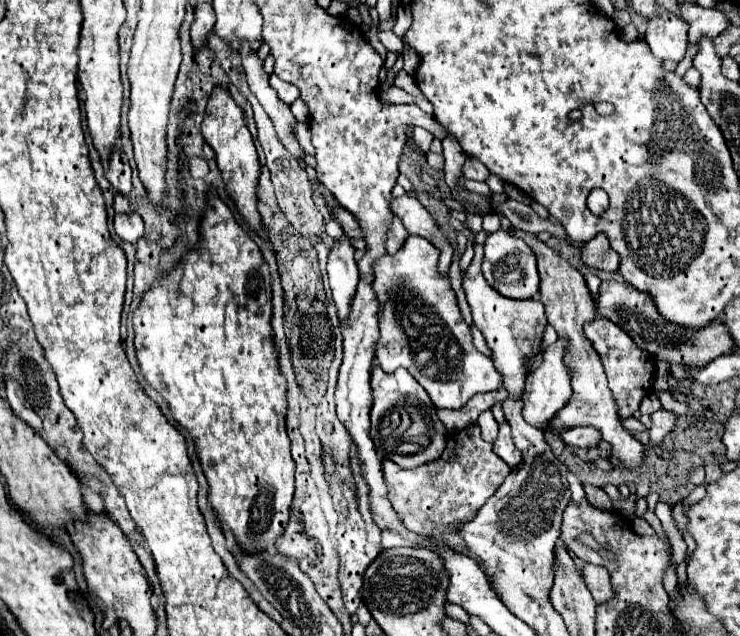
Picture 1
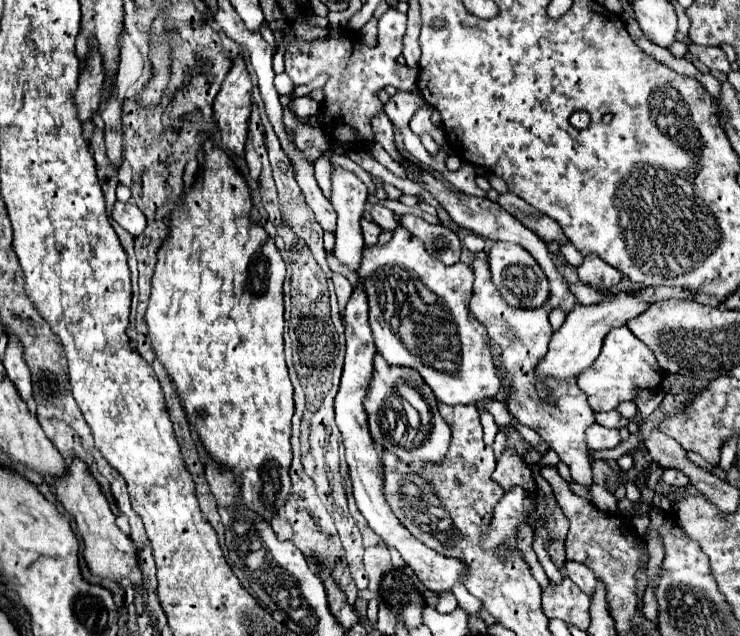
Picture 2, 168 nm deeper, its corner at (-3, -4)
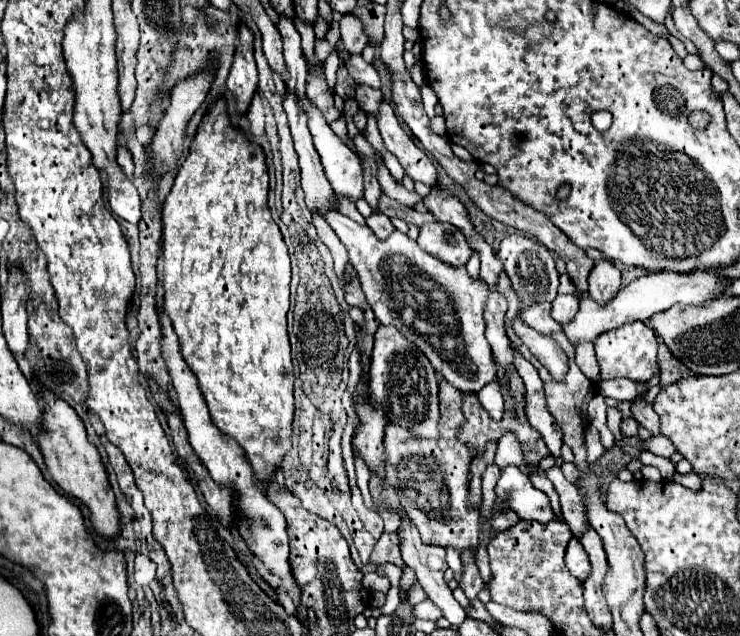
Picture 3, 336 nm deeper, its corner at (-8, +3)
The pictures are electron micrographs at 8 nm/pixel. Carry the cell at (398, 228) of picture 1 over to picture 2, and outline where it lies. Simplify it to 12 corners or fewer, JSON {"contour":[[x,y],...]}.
{"contour":[[370,206],[370,216],[382,230],[398,228],[392,210]]}

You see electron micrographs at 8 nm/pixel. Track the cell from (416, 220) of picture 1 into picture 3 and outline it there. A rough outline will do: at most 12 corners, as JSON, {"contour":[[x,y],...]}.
{"contour":[[433,221],[417,243],[449,265],[465,265],[471,247],[461,229]]}

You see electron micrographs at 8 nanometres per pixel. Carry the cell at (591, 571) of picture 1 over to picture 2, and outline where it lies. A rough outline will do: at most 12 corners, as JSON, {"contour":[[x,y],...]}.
{"contour":[[566,560],[570,580],[588,596],[596,576],[580,562]]}

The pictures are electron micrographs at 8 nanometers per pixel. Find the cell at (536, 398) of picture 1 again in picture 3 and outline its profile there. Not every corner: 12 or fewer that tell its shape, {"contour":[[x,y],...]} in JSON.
{"contour":[[649,273],[609,303],[579,299],[563,325],[571,345],[675,303],[709,303],[715,273]]}

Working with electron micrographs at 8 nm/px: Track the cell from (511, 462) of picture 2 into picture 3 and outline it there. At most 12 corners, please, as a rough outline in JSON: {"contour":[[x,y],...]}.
{"contour":[[507,465],[495,489],[509,493],[521,519],[553,519],[549,497],[519,467]]}

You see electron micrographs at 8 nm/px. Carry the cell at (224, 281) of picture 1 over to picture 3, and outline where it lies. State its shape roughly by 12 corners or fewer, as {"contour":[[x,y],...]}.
{"contour":[[225,101],[163,203],[165,315],[265,489],[291,449],[289,253]]}

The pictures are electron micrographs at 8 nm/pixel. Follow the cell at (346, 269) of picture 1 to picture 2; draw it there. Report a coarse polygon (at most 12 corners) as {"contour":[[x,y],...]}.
{"contour":[[332,166],[330,202],[338,214],[334,256],[356,272],[360,218],[368,188]]}

